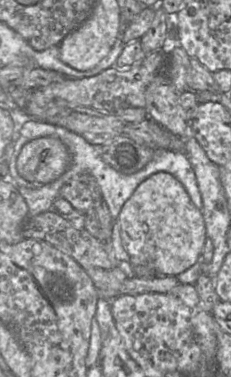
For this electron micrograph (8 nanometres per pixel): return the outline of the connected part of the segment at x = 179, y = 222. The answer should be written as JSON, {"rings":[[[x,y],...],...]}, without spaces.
{"rings":[[[156,172],[140,183],[130,198],[124,203],[118,217],[115,220],[118,221],[122,243],[130,256],[130,264],[149,265],[154,269],[154,275],[177,276],[179,273],[182,273],[199,261],[202,250],[204,249],[204,244],[206,241],[206,227],[202,211],[193,204],[183,185],[168,172]]]}

